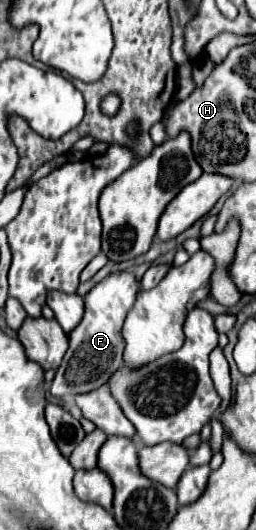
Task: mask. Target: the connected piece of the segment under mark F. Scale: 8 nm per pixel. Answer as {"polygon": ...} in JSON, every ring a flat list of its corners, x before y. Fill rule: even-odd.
{"polygon":[[113,273,85,295,85,315,81,323,69,333,69,349,51,385,53,397,89,393,105,385,105,381,109,381,109,377,123,365,125,341,121,329,129,309,133,309,137,293,139,281,131,273]]}

